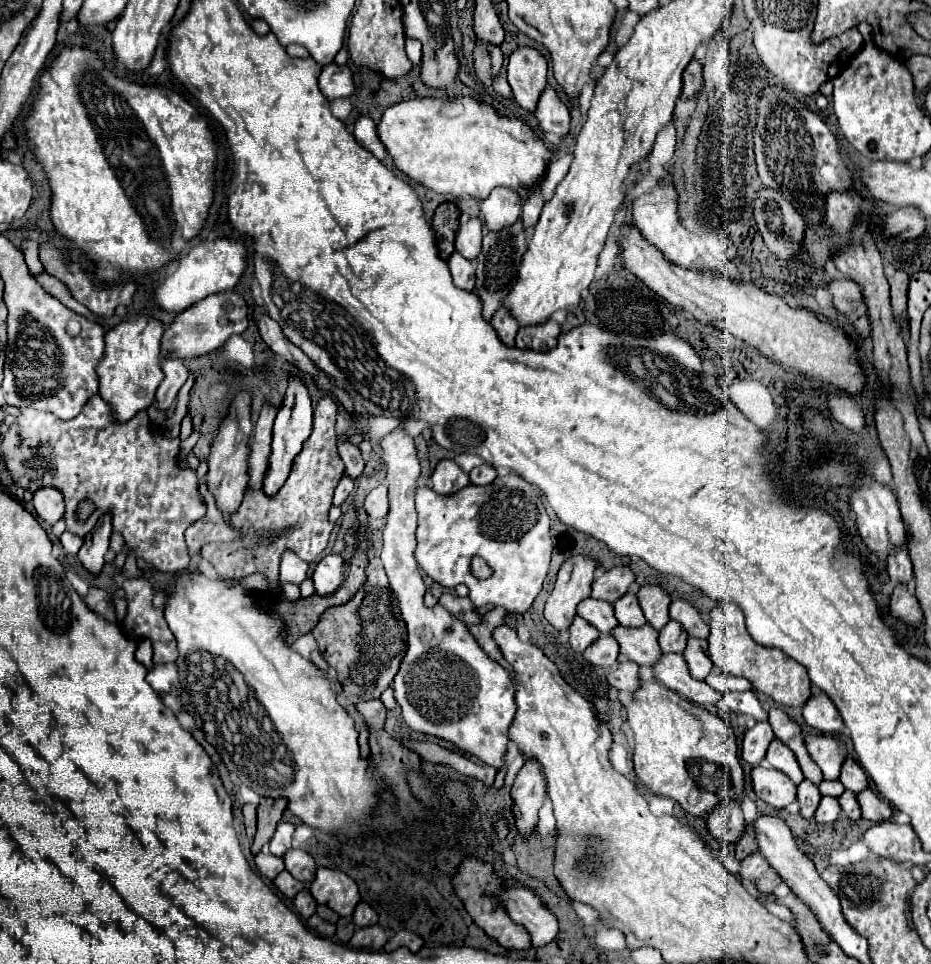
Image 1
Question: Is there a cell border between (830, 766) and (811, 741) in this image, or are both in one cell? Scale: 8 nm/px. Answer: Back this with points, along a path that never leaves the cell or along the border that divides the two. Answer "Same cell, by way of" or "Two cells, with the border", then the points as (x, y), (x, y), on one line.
Same cell, by way of (834, 761), (827, 747)

